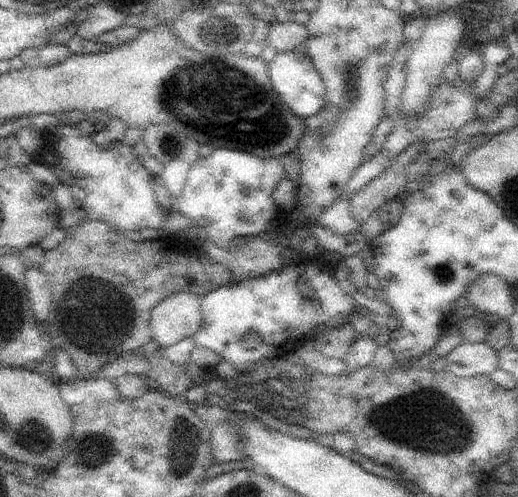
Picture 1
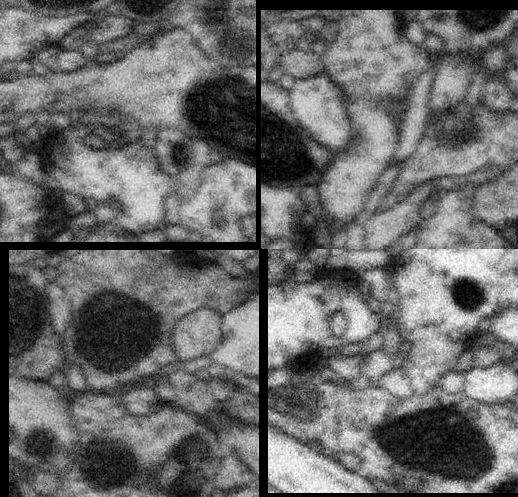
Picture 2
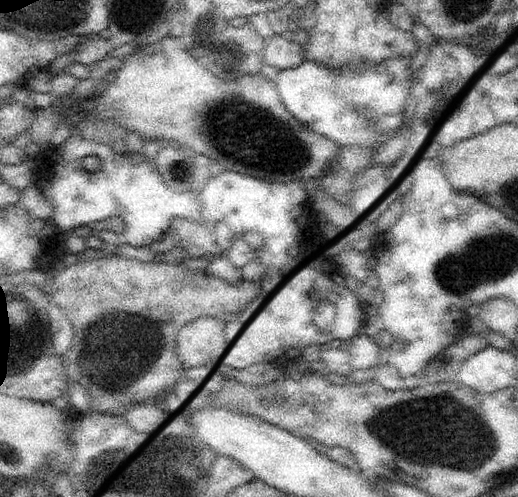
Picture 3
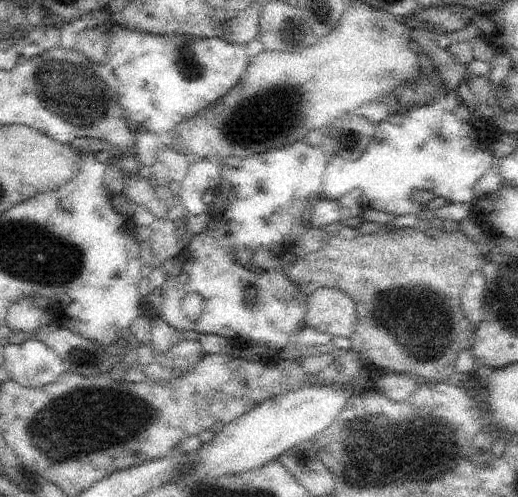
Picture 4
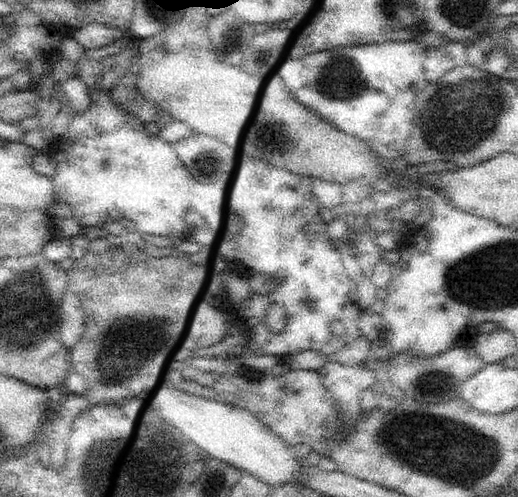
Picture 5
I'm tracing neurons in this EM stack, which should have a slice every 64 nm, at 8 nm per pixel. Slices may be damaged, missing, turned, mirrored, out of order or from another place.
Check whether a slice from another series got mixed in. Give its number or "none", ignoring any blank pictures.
none

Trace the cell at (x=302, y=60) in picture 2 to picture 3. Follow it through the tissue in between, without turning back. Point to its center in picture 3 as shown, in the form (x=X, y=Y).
(x=280, y=53)

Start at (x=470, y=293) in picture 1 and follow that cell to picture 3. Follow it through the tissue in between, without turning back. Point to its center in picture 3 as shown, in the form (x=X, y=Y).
(x=501, y=316)

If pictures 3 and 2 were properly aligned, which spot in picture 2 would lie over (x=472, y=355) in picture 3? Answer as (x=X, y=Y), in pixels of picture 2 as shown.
(x=482, y=370)

